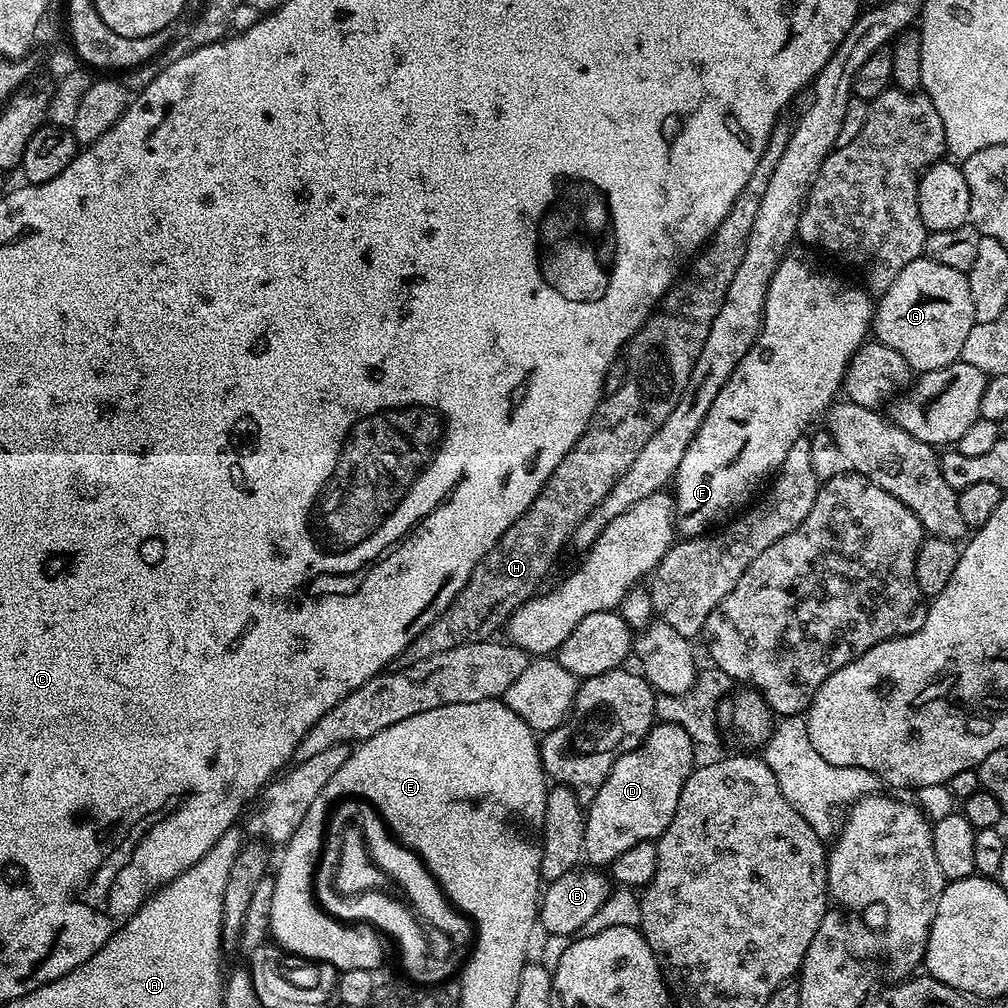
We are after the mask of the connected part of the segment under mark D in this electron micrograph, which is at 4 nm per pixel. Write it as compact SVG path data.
M653 723L652 728L644 735L637 748L623 752L616 759L606 782L594 794L594 802L587 805L584 822L584 850L583 855L589 865L611 865L630 846L643 840L657 841L670 826L670 818L674 818L674 810L678 810L678 798L682 794L682 786L686 786L686 778L690 778L692 769L697 763L694 743L690 734L680 724Z

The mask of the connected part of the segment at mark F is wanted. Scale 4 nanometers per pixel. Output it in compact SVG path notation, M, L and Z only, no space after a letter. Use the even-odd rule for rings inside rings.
M785 258L780 261L768 287L766 302L764 303L764 323L760 335L756 338L756 343L753 344L752 349L744 355L742 362L738 362L738 366L732 371L730 378L726 382L726 386L722 386L718 398L714 398L714 406L710 406L710 410L706 414L706 418L702 422L698 434L694 434L690 446L686 446L686 454L682 454L682 460L678 462L678 468L674 477L674 488L676 484L676 492L674 491L674 528L681 537L695 538L705 535L705 533L711 529L708 527L710 527L719 516L729 515L728 517L731 517L737 510L743 509L745 505L749 503L748 495L750 495L764 479L767 481L770 474L780 469L782 462L786 458L786 454L790 454L790 446L794 446L794 442L805 435L804 427L806 427L811 420L818 419L819 416L821 419L821 417L827 413L828 409L832 407L837 397L841 395L844 371L848 368L852 357L856 355L856 352L863 347L869 339L873 311L873 297L869 295L863 287L857 286L857 288L855 288L854 285L847 284L846 281L839 280L836 276L827 276L824 272L815 272L804 260Z

